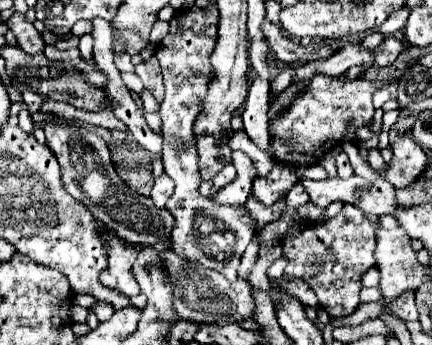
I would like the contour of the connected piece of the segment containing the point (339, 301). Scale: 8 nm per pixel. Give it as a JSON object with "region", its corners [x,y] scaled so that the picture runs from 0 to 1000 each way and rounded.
{"region":[[[796,591],[778,632],[699,655],[681,684],[657,684],[653,742],[667,748],[657,794],[676,794],[681,806],[713,817],[769,922],[815,910],[833,881],[833,806],[852,777],[870,765],[866,667],[866,649],[833,614],[829,597]]]}

